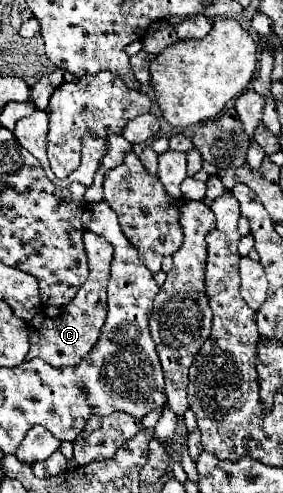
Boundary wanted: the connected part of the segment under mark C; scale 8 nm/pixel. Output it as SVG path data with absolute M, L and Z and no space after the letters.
M84 233L86 255L90 263L90 275L86 283L78 289L76 297L66 307L46 307L28 323L30 335L30 351L26 361L40 357L54 367L76 365L80 359L96 345L100 329L106 321L106 283L110 277L110 261L112 261L112 245L106 239L100 239L96 233Z

